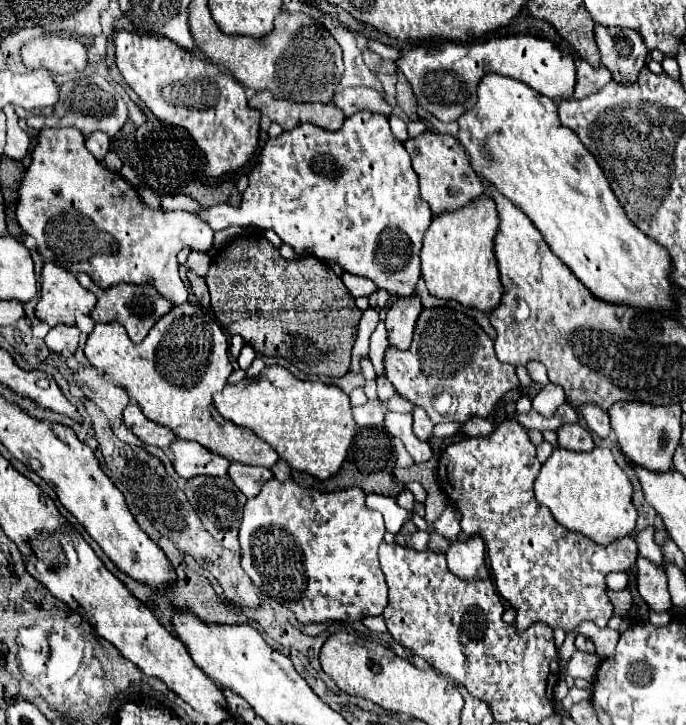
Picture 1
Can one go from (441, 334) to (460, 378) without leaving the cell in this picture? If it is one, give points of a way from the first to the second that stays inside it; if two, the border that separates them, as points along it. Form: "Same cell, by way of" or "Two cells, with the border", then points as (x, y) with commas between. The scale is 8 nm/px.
Same cell, by way of (460, 354)

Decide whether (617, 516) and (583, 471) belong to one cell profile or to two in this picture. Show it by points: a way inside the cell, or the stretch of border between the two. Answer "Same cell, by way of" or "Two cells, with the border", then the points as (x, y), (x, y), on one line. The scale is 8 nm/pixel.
Same cell, by way of (602, 489)

